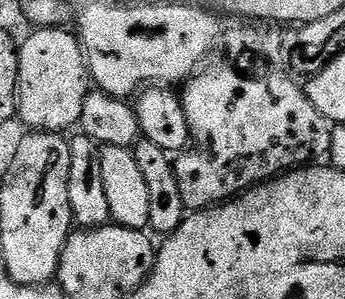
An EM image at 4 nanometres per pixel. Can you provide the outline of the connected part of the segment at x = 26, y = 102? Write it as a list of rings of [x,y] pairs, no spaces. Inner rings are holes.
[[[35,28],[27,41],[19,44],[19,110],[18,119],[24,120],[31,130],[41,132],[66,133],[66,128],[75,128],[81,118],[81,110],[85,106],[85,98],[89,91],[89,73],[87,57],[83,54],[83,46],[74,31],[67,32],[62,28]]]

